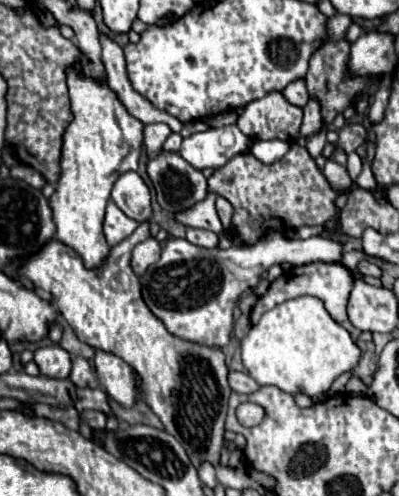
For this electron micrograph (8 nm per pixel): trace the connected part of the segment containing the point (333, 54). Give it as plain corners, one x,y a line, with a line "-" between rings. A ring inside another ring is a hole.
342,39
342,41
330,43
326,47
320,47
318,51
314,51
314,55
310,59
310,69
306,73
306,85
308,85
310,97
316,97
320,101
322,117
326,123
332,123
332,119
352,103
352,97
356,93
366,93
368,83
372,81
372,77
354,77
354,79
346,77
348,53
350,53
350,43

